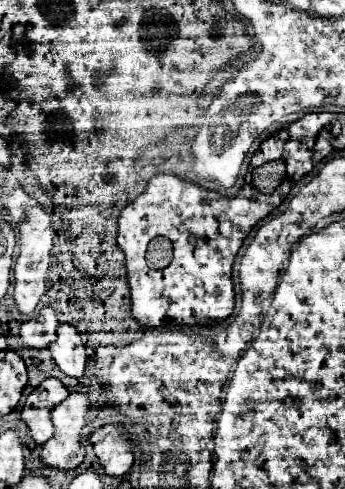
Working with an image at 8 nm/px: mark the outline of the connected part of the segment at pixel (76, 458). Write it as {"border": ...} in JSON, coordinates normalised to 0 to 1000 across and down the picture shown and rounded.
{"border":[[[203,804],[180,824],[151,836],[157,861],[157,894],[122,910],[122,951],[203,963],[220,959],[243,939],[243,906],[238,906],[238,873],[249,865],[255,845],[255,812],[249,804]]]}

